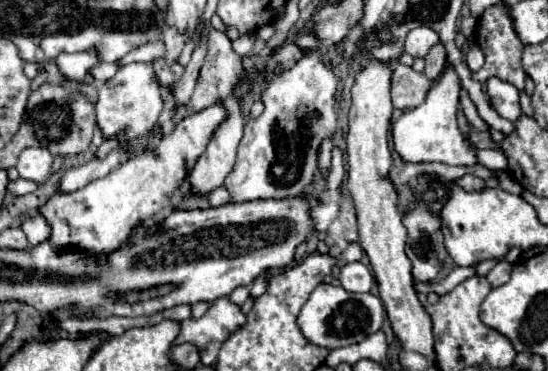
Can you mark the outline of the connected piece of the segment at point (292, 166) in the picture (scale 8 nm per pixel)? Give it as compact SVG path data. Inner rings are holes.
M301 32L295 38L295 44L311 52L303 56L293 68L273 76L267 82L263 92L265 110L261 116L247 120L237 150L237 162L225 178L225 188L233 204L301 194L313 180L321 142L331 138L337 128L337 114L333 108L337 78L333 70L323 64L319 44L311 32Z

